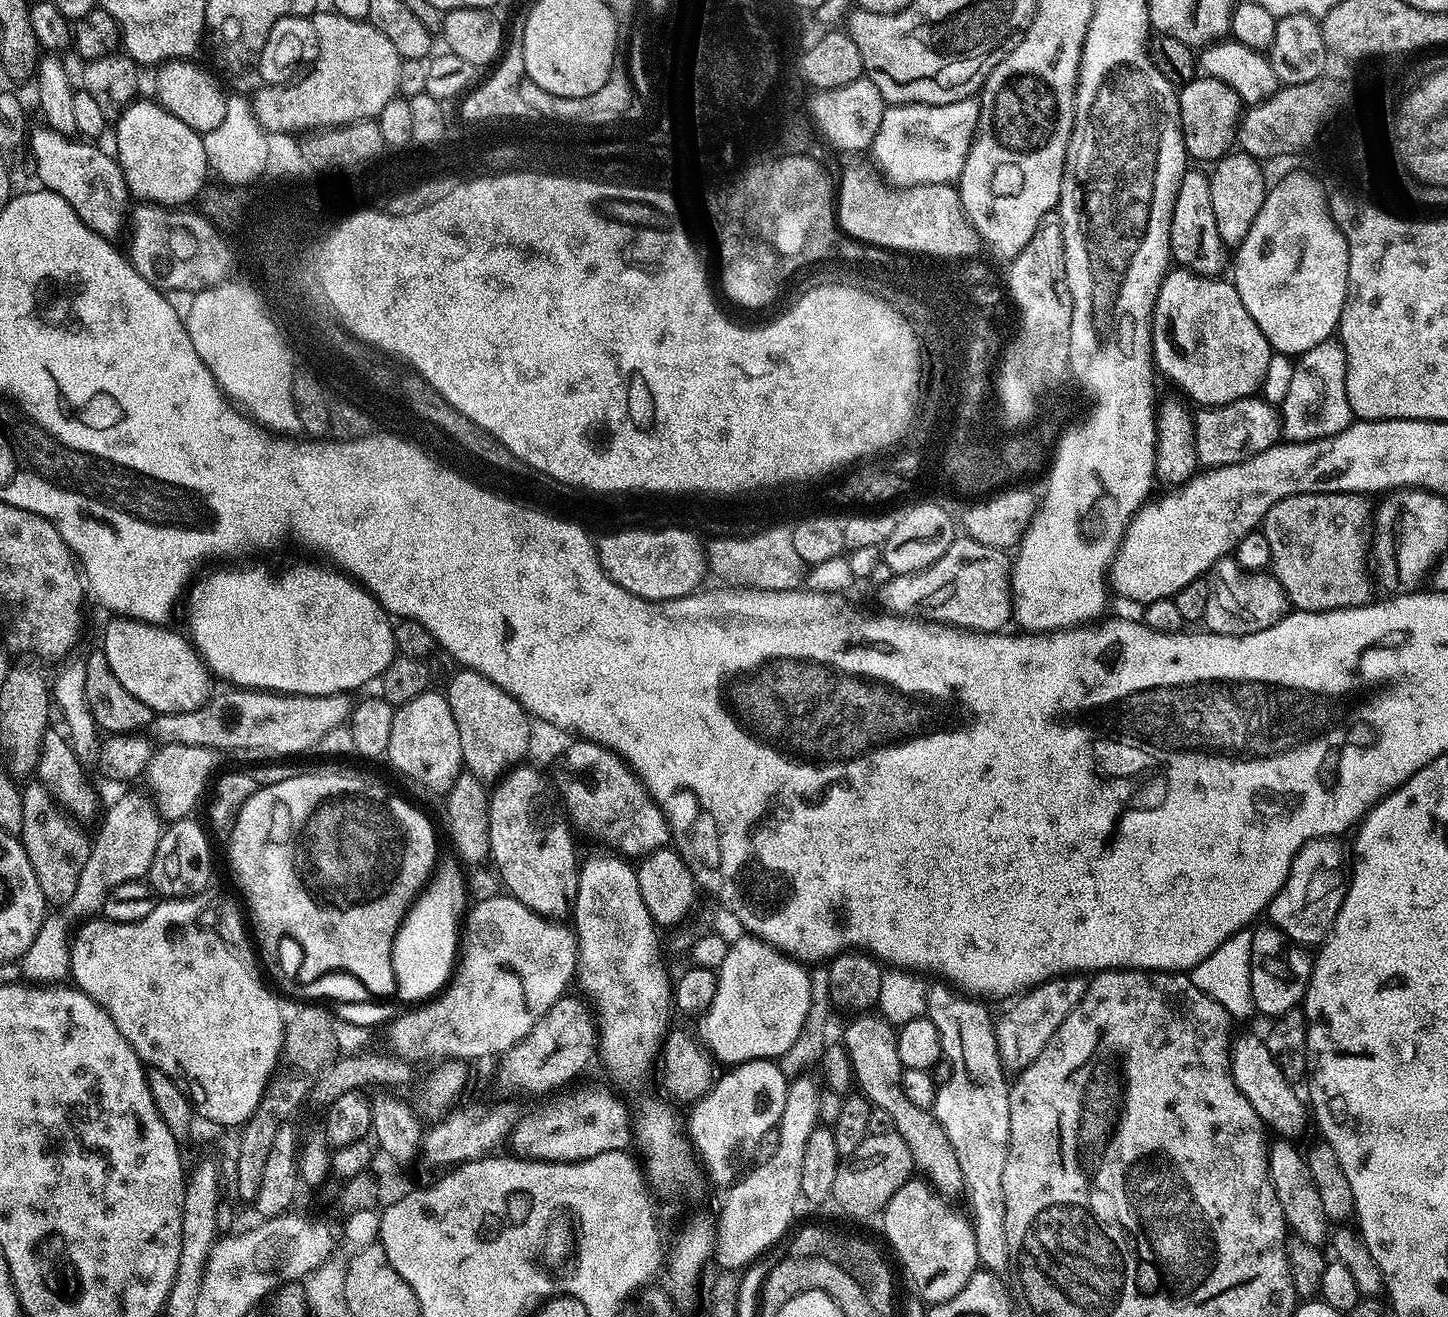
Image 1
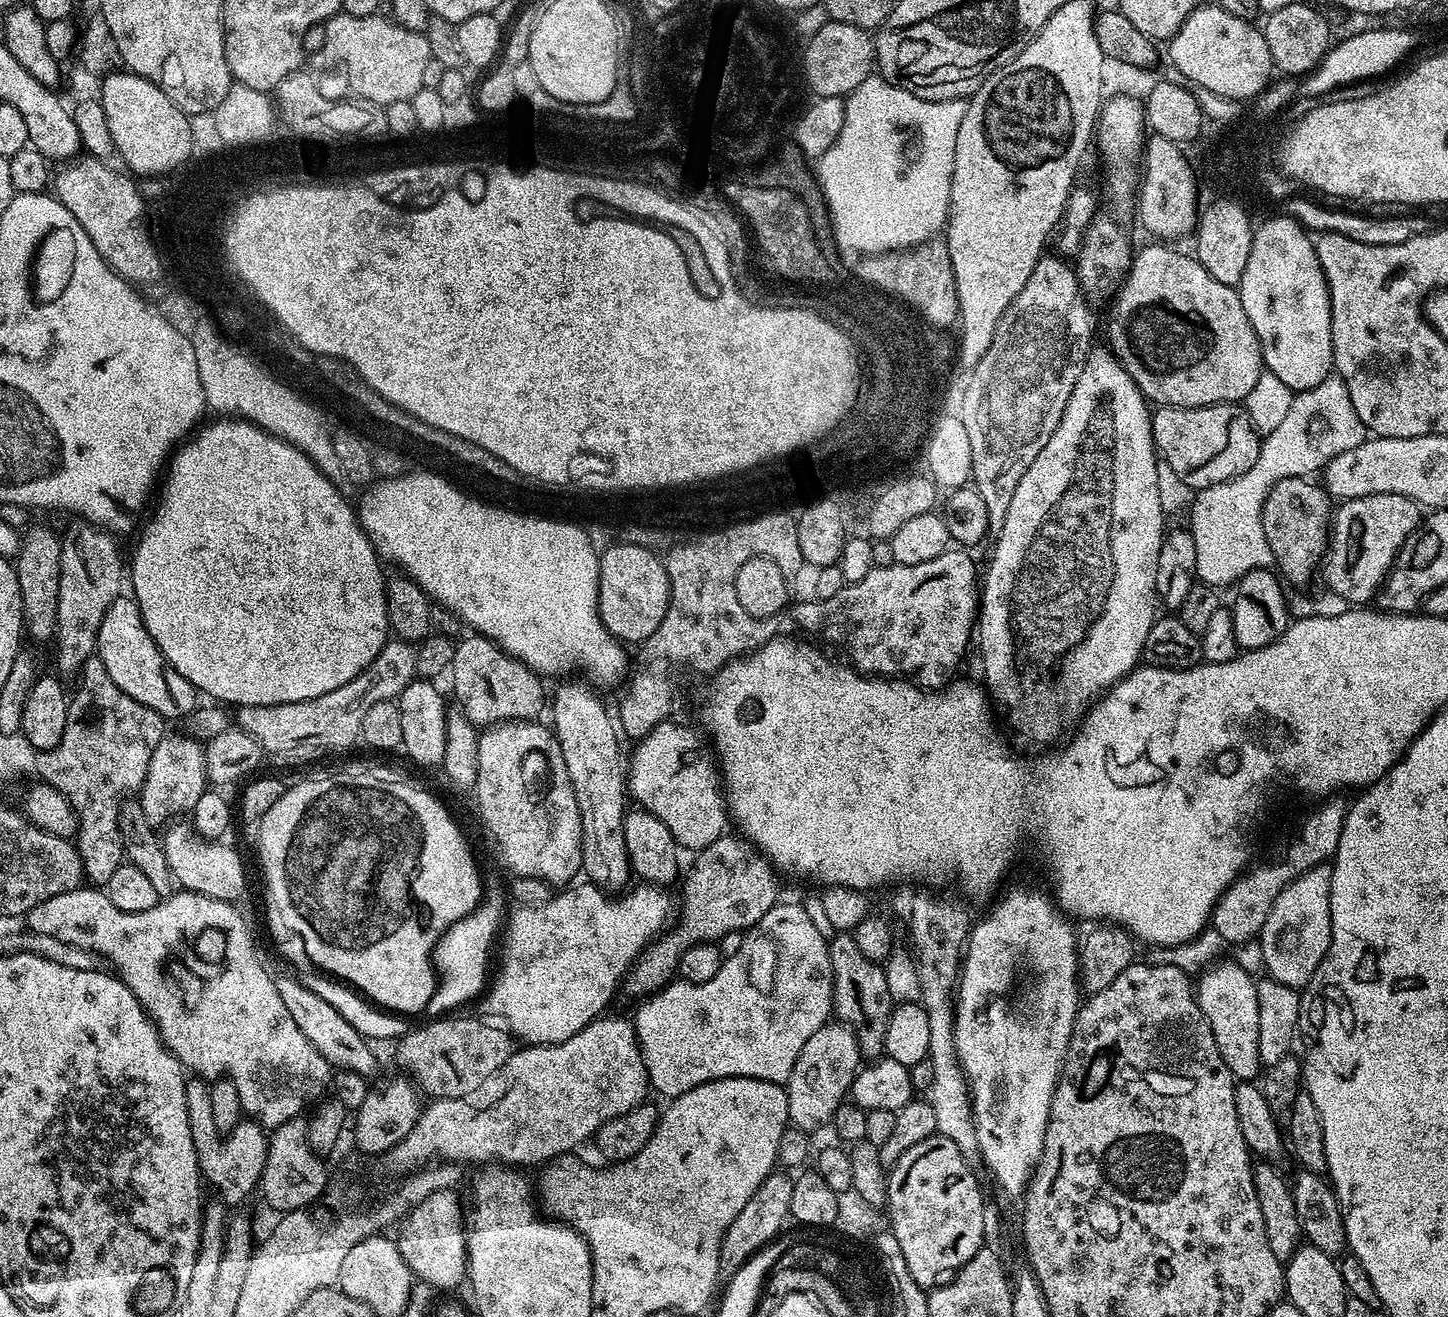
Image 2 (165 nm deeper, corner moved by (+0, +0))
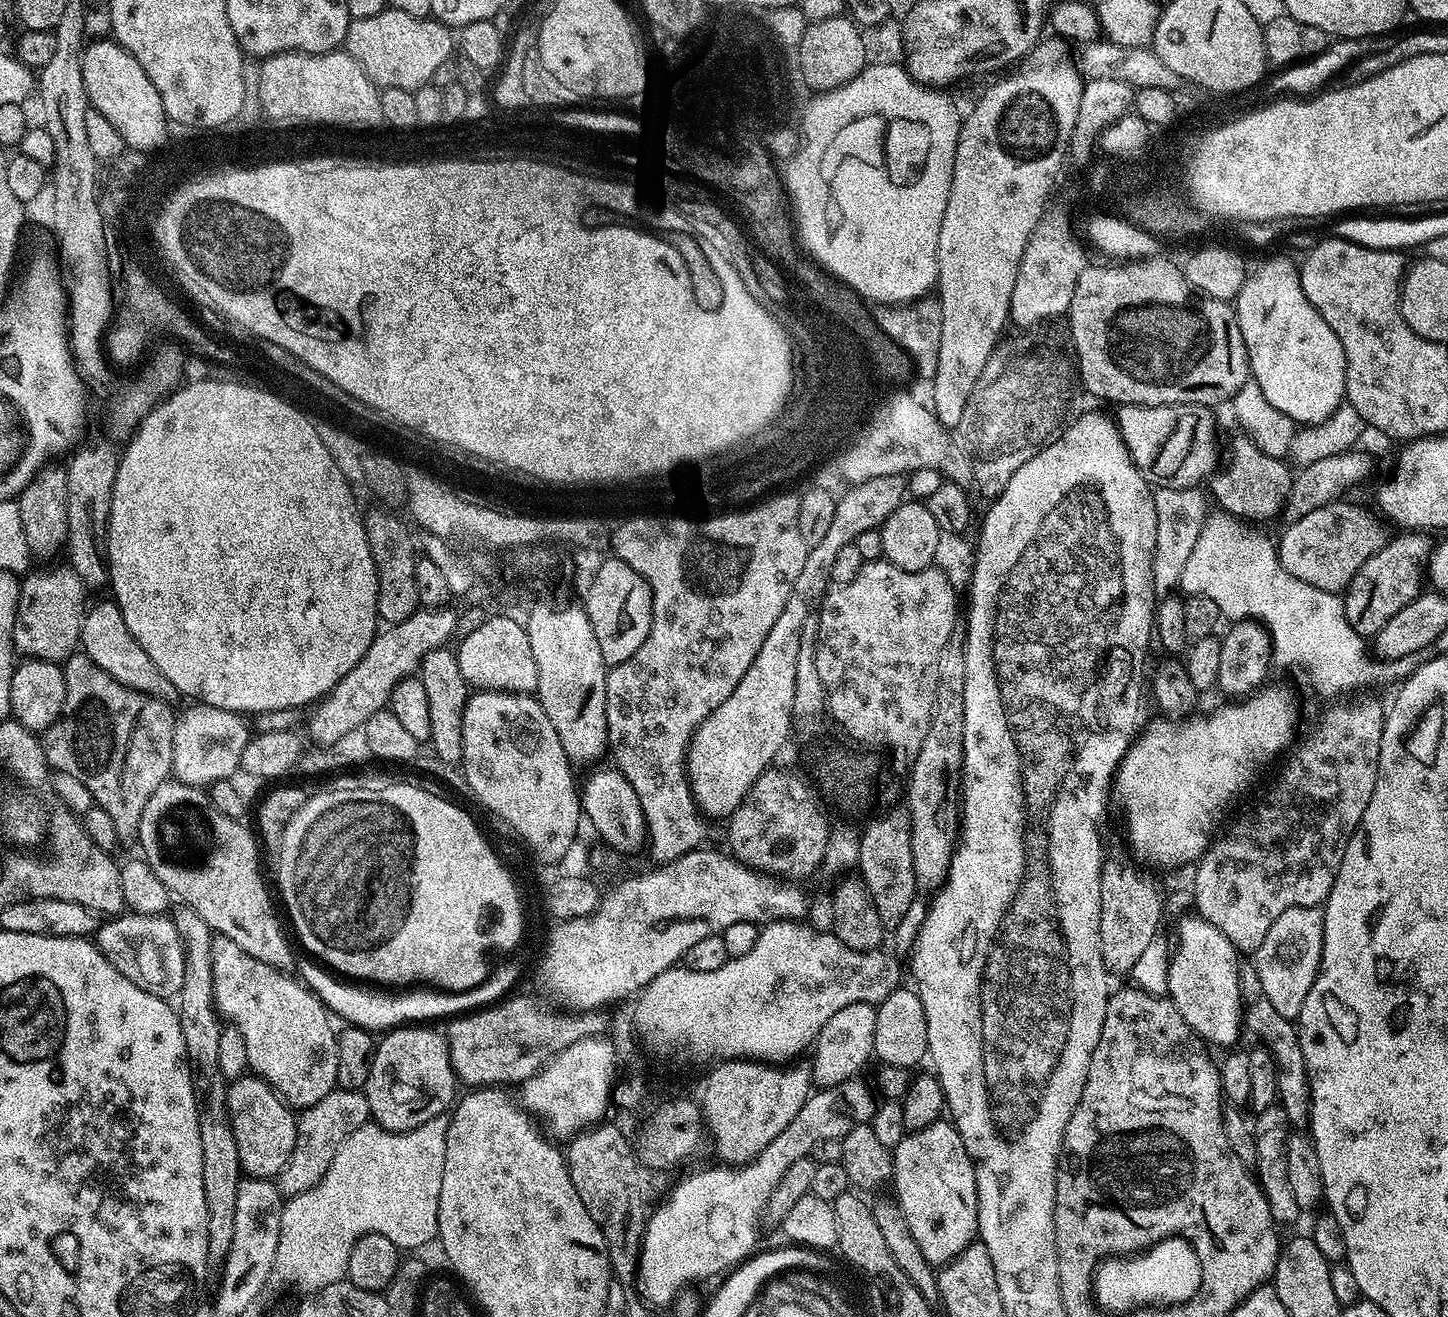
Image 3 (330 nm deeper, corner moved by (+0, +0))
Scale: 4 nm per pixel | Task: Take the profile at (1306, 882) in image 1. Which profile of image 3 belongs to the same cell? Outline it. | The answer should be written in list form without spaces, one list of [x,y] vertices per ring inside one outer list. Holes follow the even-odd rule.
[[[1298,906],[1285,910],[1274,918],[1274,926],[1266,930],[1262,938],[1262,946],[1254,953],[1254,967],[1258,978],[1262,982],[1262,990],[1265,992],[1265,999],[1268,1000],[1275,1010],[1278,1010],[1283,1018],[1295,1021],[1302,1010],[1302,1002],[1306,1002],[1306,994],[1316,977],[1316,971],[1320,968],[1320,959],[1324,949],[1324,910],[1323,907],[1311,908],[1310,906]]]

